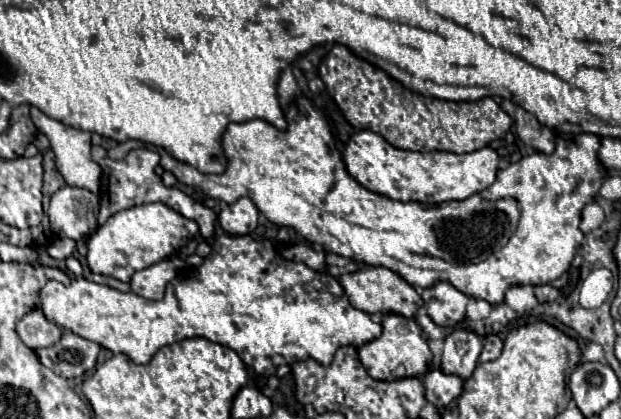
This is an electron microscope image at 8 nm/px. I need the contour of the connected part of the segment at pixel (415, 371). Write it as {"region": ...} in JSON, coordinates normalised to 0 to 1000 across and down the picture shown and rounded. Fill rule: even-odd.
{"region":[[[618,754],[615,759],[615,802],[586,821],[576,835],[580,864],[589,878],[589,888],[602,902],[602,907],[634,907],[631,888],[641,874],[654,878],[654,897],[667,897],[667,902],[680,902],[692,874],[696,874],[696,840],[689,831],[686,807],[680,802],[680,788],[673,783],[667,759],[651,759],[651,754]]]}

